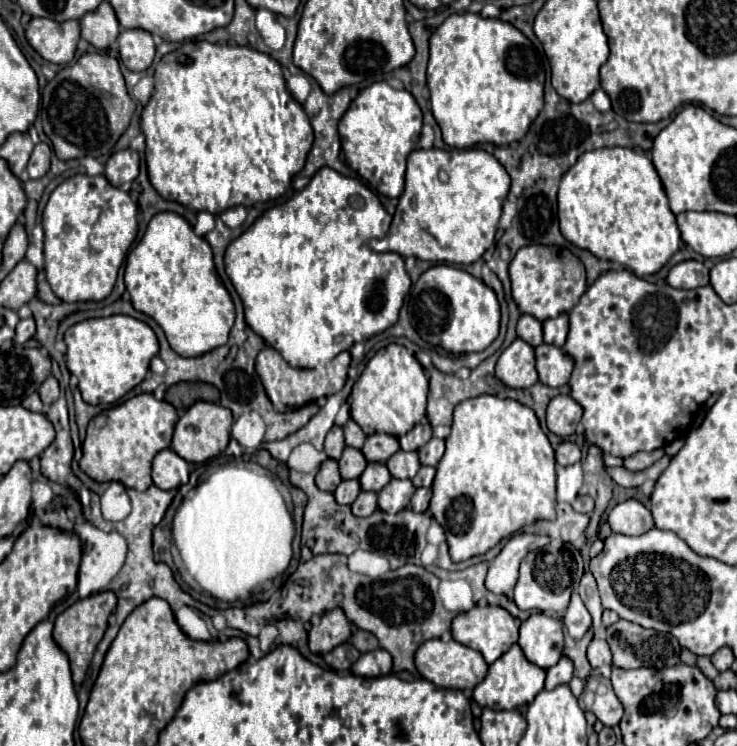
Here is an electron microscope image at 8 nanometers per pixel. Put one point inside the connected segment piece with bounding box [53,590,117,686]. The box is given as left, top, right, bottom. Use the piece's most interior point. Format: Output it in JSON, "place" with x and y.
{"place":[78,629]}

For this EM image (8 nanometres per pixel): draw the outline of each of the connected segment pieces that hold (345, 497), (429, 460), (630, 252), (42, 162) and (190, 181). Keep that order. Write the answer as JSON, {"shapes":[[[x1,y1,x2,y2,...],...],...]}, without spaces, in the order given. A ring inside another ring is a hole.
{"shapes":[[[343,480,335,490,335,500,339,504,353,504,353,500,359,496,361,484,359,480]],[[431,438,421,450,419,450,419,460,421,464,427,464,427,466,435,466,441,456,445,452,445,440,443,438]],[[621,146,585,152,579,156,577,164,567,170,559,184,559,228,571,244,593,252,597,258,617,262,639,278,659,272,679,250,681,242,675,214,669,208,665,188,651,158,645,152]],[[39,142,31,154,27,172,31,178,41,178,47,174,49,164,51,164,51,148,45,142]],[[207,40,185,42,181,48,165,54,161,58,161,62,155,66,155,92,153,92,149,104,143,108,143,114,141,114,141,128,143,128,143,134,147,138,145,158,147,158,147,172,149,172,149,180,151,180,153,188,165,200,175,200,175,202,179,202,187,208,193,208,197,212,205,210,205,212,211,212,215,216,221,214,227,208,233,208,233,206,251,206,255,202,275,200,275,198,283,196,291,188,293,176,297,172,301,172,301,168,305,166,309,148,313,146,313,128,309,124,309,116,305,116,303,106,287,90,281,64,275,58,271,58,269,54,259,52,251,46,211,44]]]}

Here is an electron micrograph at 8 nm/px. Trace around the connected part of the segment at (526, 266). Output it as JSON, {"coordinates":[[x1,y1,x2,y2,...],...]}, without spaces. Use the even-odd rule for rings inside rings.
{"coordinates":[[531,244,521,248,509,266,513,300,517,302,523,314,531,314,537,320,557,318,563,312,569,312,573,304,583,296,587,290,585,282,585,266,583,262,567,248,557,246,543,246]]}

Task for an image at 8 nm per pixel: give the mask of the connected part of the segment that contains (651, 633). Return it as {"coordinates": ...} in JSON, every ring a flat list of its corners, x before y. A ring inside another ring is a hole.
{"coordinates":[[619,620,617,624,607,628,607,642,613,652,613,666,617,666,617,668,625,668,625,670,635,670,635,668,643,668,643,666,645,668,667,668,667,666,679,664,681,646,673,636,655,632,655,630,647,630,639,624,627,622,627,620],[671,644,673,644,673,652,671,652]]}

